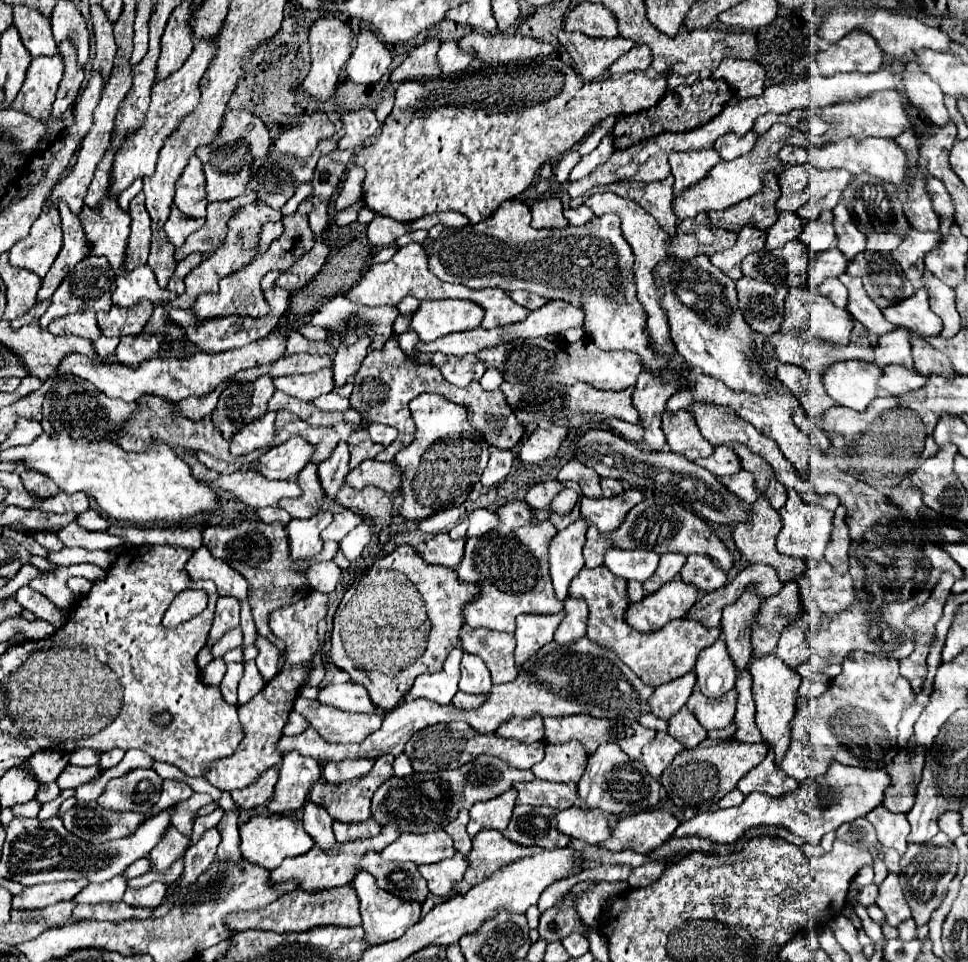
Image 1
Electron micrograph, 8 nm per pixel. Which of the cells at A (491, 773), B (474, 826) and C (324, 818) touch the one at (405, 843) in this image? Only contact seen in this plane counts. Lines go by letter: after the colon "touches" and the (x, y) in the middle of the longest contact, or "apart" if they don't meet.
A: touches (422, 832)
B: apart
C: apart

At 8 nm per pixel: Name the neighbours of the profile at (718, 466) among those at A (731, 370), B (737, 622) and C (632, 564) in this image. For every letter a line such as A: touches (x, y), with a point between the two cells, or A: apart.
A: apart
B: apart
C: apart

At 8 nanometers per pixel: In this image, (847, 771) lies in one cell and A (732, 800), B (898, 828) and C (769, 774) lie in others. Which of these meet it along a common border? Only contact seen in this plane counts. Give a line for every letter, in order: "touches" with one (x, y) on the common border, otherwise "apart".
A: touches (731, 806)
B: touches (872, 809)
C: touches (769, 794)

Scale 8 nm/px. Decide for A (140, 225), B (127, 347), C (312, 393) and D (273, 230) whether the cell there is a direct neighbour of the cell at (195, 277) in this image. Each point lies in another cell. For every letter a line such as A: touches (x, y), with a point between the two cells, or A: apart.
A: apart
B: apart
C: apart
D: touches (261, 232)

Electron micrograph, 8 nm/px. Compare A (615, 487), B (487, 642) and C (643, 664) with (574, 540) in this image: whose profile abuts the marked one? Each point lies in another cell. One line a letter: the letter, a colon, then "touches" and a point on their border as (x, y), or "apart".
A: apart
B: apart
C: touches (572, 579)

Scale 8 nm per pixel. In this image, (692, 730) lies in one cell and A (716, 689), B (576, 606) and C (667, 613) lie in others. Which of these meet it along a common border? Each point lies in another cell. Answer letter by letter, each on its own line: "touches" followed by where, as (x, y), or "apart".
A: apart
B: apart
C: apart

